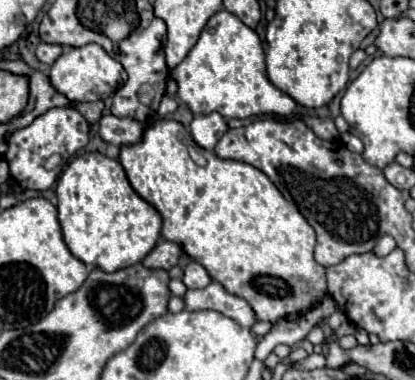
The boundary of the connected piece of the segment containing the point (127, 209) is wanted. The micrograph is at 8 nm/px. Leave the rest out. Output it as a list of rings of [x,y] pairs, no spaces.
[[[82,153],[74,157],[58,179],[56,197],[58,197],[58,221],[62,227],[64,243],[70,249],[70,253],[80,261],[84,261],[86,265],[94,265],[106,273],[114,273],[118,269],[140,263],[158,243],[162,217],[150,203],[146,203],[132,189],[122,165],[116,159],[110,159],[102,153]]]

